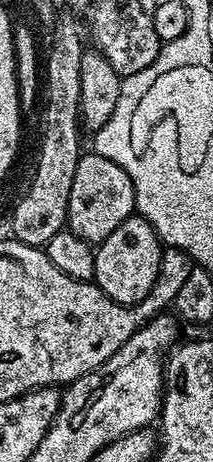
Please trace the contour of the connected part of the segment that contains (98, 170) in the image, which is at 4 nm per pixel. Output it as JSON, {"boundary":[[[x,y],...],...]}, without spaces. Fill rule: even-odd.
{"boundary":[[[95,152],[83,153],[75,167],[74,181],[68,199],[69,231],[78,234],[91,244],[105,240],[136,210],[133,182],[116,162]]]}

